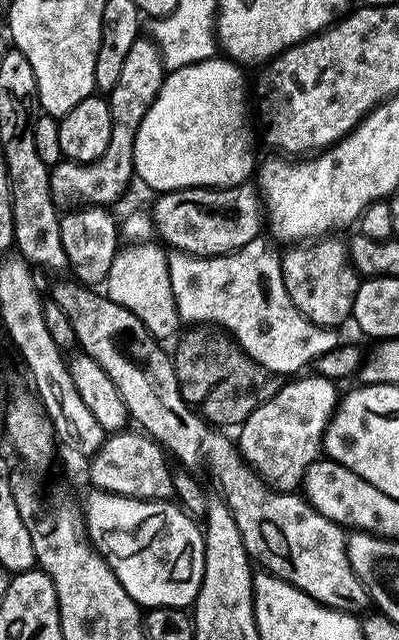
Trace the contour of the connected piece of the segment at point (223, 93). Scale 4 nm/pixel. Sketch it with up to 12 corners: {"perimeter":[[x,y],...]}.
{"perimeter":[[224,56],[165,73],[131,135],[135,177],[239,186],[250,94]]}

